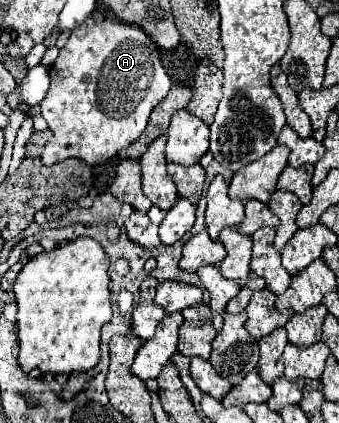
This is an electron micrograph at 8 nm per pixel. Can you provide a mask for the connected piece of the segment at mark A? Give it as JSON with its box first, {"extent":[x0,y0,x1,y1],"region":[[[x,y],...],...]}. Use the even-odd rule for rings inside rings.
{"extent":[41,18,171,166],"region":[[[87,18],[77,30],[71,32],[49,74],[51,88],[47,98],[41,102],[41,116],[47,120],[49,130],[53,132],[53,138],[41,156],[45,166],[53,166],[65,158],[79,158],[89,166],[105,164],[111,156],[133,144],[143,134],[151,110],[171,90],[171,78],[161,66],[155,42],[137,26],[117,20],[95,22],[93,18]]]}

